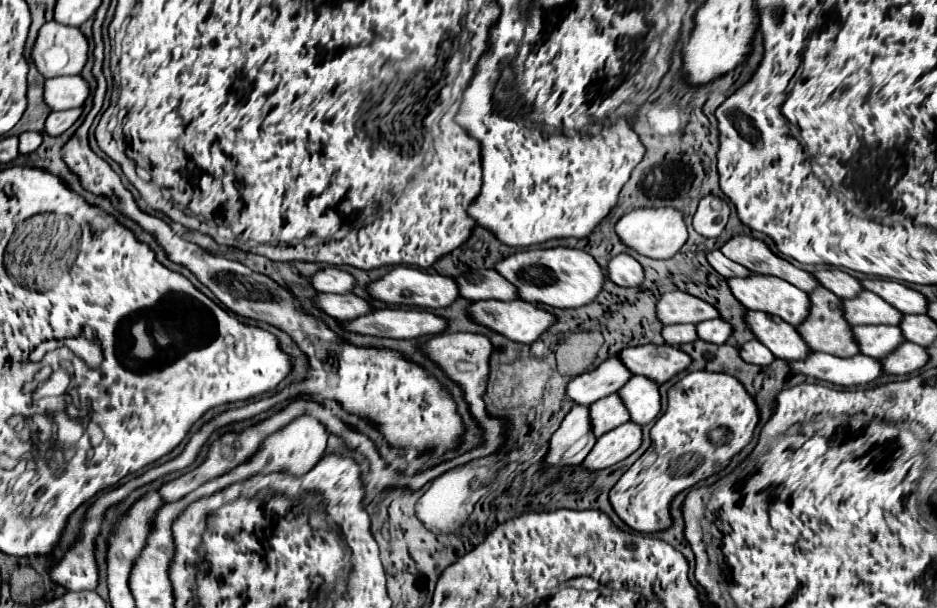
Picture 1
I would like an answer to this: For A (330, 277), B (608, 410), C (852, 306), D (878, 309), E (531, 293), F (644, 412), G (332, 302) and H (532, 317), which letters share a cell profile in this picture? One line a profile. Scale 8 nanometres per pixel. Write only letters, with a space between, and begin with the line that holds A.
A
B
C D
E
F
G
H

